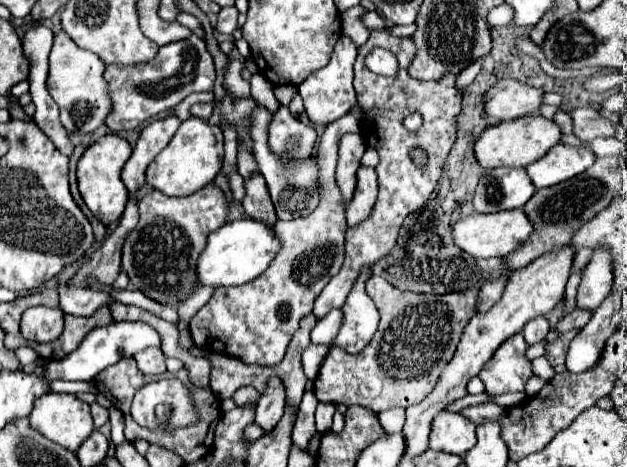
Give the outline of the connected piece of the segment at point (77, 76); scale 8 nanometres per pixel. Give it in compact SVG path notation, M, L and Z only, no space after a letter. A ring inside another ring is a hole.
M65 32L55 34L53 50L49 54L47 90L59 104L61 122L71 134L93 132L105 122L105 114L109 112L109 96L105 90L103 72L105 64L101 62L101 58L97 58L97 54L81 50Z

